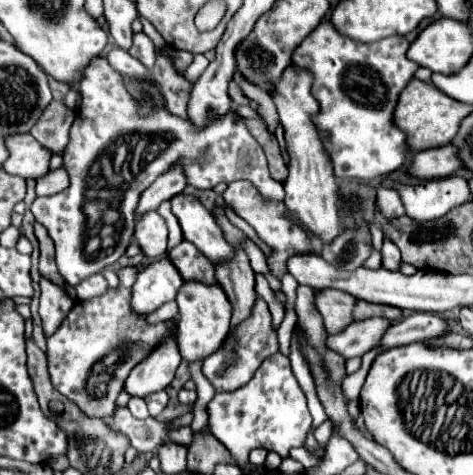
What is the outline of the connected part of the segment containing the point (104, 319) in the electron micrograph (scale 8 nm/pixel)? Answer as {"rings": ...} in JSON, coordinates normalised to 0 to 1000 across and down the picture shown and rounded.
{"rings":[[[258,564],[249,573],[254,581],[254,602],[245,611],[228,611],[224,619],[216,619],[211,627],[195,627],[195,632],[169,632],[156,640],[156,648],[148,653],[144,669],[135,669],[131,686],[118,695],[118,703],[110,703],[97,720],[97,749],[101,749],[101,783],[110,796],[114,817],[140,834],[144,842],[152,842],[186,880],[228,880],[241,872],[245,859],[245,838],[254,829],[254,821],[262,817],[262,800],[271,796],[271,783],[300,758],[309,754],[309,745],[317,737],[326,737],[326,728],[338,724],[338,716],[347,707],[359,703],[368,678],[338,678],[330,686],[313,686],[309,669],[292,669],[283,665],[283,657],[275,653],[275,602],[283,598],[283,585],[292,577],[292,564]]]}

